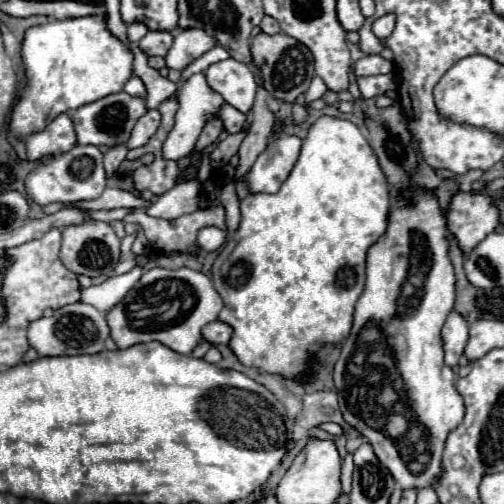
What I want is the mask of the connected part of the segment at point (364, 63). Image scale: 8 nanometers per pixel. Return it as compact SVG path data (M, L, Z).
M366 55L366 57L362 57L360 61L354 63L354 73L358 77L364 77L364 75L388 75L392 71L394 71L392 61L386 61L380 55Z

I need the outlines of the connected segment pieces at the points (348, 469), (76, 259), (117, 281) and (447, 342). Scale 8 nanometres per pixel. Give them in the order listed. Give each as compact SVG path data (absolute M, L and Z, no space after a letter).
M348 455L348 459L342 461L342 487L346 495L350 495L350 487L352 487L352 469L354 469L354 461L352 455Z
M90 219L82 225L70 225L62 231L60 259L76 275L86 275L86 277L110 275L116 269L118 261L120 261L120 239L114 233L112 225L102 223L102 221Z
M134 267L124 275L112 275L104 283L84 289L80 301L90 303L98 311L106 313L110 307L114 307L118 301L124 299L124 295L138 283L140 275L142 275L142 267Z
M452 311L446 319L446 325L442 329L442 337L444 337L444 361L446 365L454 367L458 365L458 359L464 353L466 341L468 341L468 323L462 315L458 315L456 311Z

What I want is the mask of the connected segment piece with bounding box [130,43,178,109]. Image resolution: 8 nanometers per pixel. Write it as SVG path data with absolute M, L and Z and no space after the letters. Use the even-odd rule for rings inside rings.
M130 45L130 51L134 51L134 75L140 77L146 85L146 105L148 109L156 109L162 101L170 99L176 93L176 83L162 77L156 69L152 69L146 63L146 55L140 51L138 45Z

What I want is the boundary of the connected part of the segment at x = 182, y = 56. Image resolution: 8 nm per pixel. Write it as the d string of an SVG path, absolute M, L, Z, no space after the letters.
M186 29L174 35L174 45L166 55L166 67L184 71L190 63L200 59L206 51L216 47L214 37L202 29Z

